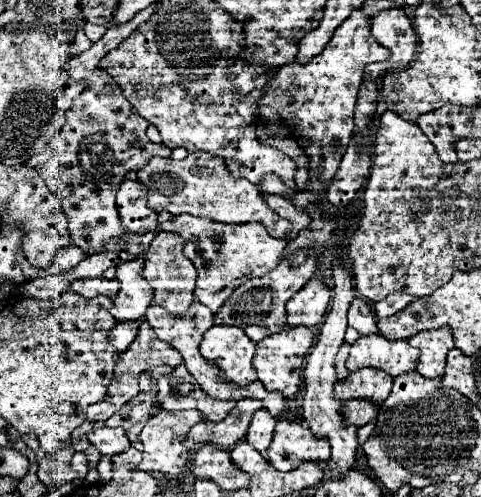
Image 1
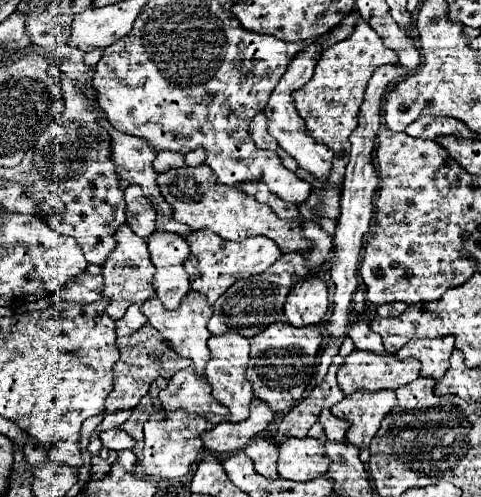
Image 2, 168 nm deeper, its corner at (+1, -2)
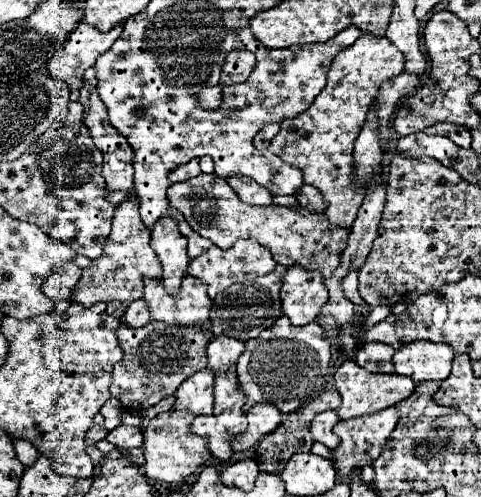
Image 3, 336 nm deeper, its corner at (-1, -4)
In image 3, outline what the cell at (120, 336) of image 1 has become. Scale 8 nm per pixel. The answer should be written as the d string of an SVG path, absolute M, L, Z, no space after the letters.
M137 299L135 303L131 303L131 305L127 307L127 311L125 311L125 321L127 321L127 325L131 325L131 327L135 327L135 329L147 325L147 323L151 321L147 303L145 303L143 299Z

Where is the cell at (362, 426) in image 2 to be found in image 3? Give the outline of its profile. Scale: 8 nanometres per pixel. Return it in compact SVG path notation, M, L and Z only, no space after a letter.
M395 407L383 409L381 413L375 413L375 415L363 415L363 417L355 417L349 421L339 421L333 429L335 435L341 439L337 449L333 451L333 465L337 469L337 475L351 477L353 471L365 467L365 465L371 465L383 453L385 443L387 443L391 431L395 429L397 421L399 421L399 411Z

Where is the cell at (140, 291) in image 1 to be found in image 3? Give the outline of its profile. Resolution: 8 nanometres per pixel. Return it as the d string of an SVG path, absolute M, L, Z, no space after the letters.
M133 191L127 193L125 201L121 201L115 207L113 215L113 229L103 245L101 257L93 259L89 267L83 269L79 285L75 287L75 295L71 295L71 301L81 305L95 305L103 301L107 305L107 313L115 317L123 317L125 309L135 301L143 297L143 277L161 277L161 261L153 253L151 245L151 231L143 225L139 217L139 201Z

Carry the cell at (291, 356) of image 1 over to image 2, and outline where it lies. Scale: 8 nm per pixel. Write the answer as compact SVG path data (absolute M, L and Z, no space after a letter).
M277 321L265 327L251 339L251 363L247 367L247 379L253 385L257 399L269 403L275 413L285 413L295 401L303 399L303 393L313 387L315 355L323 343L323 333L317 327L293 327L287 321Z

